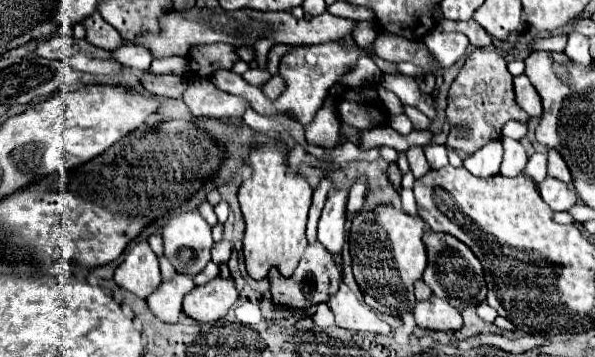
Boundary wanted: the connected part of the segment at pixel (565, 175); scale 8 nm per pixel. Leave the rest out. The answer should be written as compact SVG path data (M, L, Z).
M554 149L548 151L547 175L557 177L567 185L573 183L573 177L571 177L571 171L569 171L567 163L561 159L561 155Z

